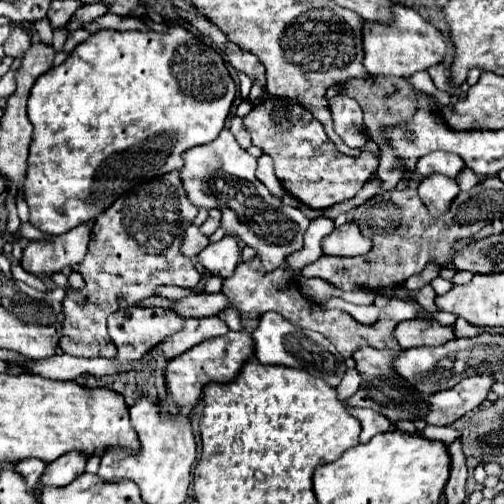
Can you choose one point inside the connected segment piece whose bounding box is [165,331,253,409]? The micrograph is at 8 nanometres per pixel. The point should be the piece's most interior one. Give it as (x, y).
(219, 359)

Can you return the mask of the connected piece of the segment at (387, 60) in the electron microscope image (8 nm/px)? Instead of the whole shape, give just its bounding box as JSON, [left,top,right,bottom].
[363,5,447,77]

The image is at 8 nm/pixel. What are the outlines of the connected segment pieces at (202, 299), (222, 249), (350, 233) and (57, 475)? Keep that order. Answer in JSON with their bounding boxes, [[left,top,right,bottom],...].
[[175,293,229,317],[197,235,241,279],[323,223,371,257],[39,453,87,487]]

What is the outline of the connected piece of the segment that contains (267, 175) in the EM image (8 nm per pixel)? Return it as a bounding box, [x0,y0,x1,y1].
[257,155,285,199]

